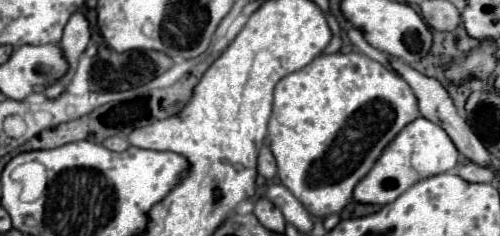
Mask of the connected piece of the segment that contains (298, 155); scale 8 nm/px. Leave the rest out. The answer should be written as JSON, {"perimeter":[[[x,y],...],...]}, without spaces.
{"perimeter":[[[357,51],[319,55],[307,67],[285,75],[275,87],[267,140],[277,161],[277,177],[311,215],[339,213],[353,199],[355,185],[369,173],[387,143],[417,115],[417,97],[411,87],[381,63]]]}

